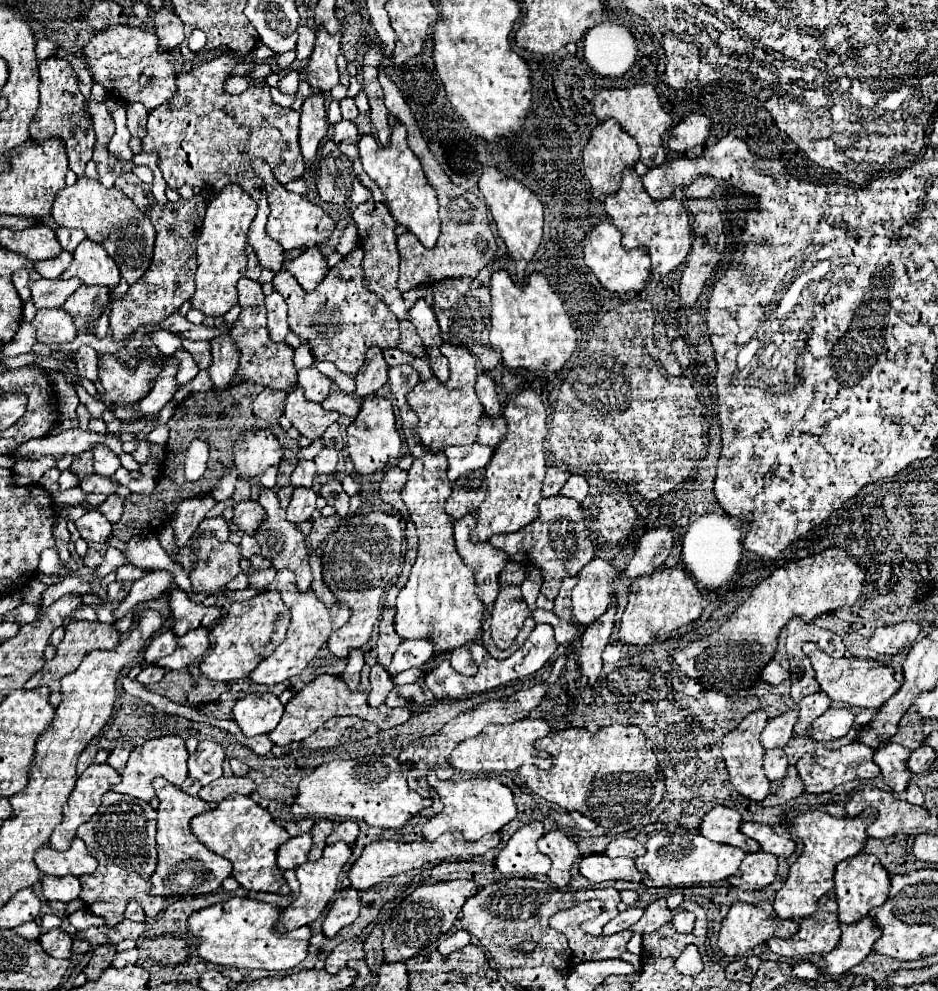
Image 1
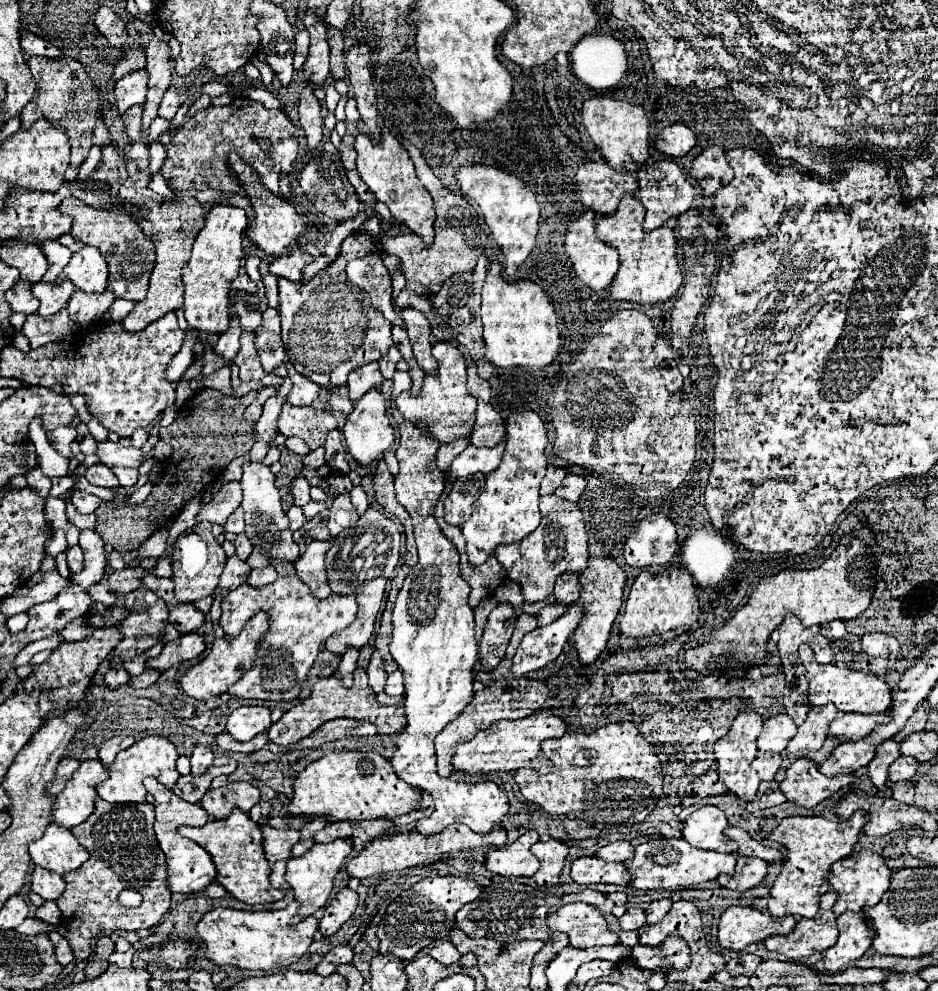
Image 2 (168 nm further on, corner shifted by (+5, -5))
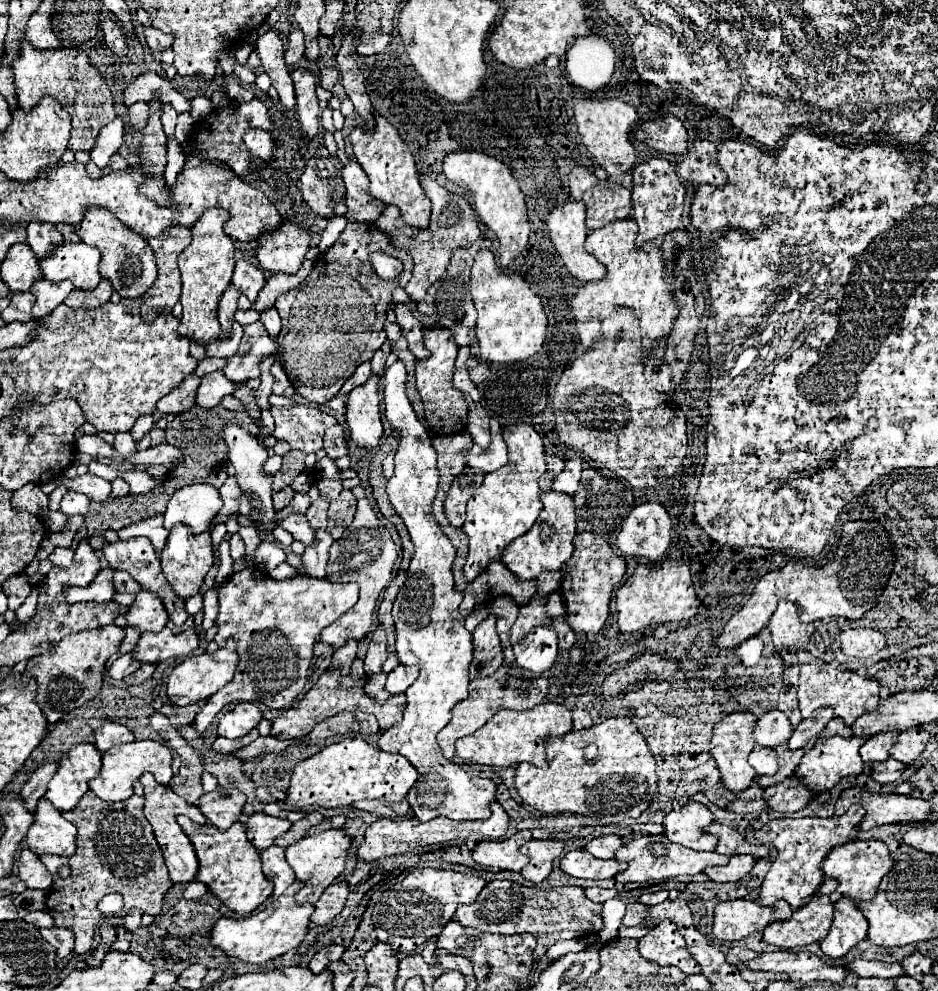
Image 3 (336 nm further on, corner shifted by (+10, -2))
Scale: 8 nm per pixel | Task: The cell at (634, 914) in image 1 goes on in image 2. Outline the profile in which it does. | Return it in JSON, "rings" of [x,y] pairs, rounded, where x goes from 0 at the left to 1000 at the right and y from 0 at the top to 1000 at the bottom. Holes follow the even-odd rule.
{"rings":[[[671,916],[662,926],[662,938],[681,938],[688,932],[688,920],[683,916]]]}

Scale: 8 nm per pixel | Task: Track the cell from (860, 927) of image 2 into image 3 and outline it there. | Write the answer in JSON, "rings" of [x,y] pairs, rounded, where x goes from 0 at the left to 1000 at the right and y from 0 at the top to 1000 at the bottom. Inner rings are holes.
{"rings":[[[896,907],[889,911],[889,929],[885,935],[885,941],[878,950],[874,950],[874,956],[881,966],[896,968],[900,966],[913,952],[923,948],[925,929],[913,915],[908,907]]]}

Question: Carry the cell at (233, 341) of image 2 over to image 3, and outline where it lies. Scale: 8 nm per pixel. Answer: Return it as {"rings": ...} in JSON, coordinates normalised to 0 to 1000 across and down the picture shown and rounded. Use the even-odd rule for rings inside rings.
{"rings":[[[243,290],[243,292],[239,294],[239,300],[235,302],[235,308],[232,308],[232,324],[235,324],[235,328],[237,328],[237,334],[243,334],[241,338],[235,340],[235,344],[239,344],[239,342],[245,340],[249,316],[252,316],[252,312],[254,312],[254,300],[256,300],[256,294],[249,292],[249,290]]]}

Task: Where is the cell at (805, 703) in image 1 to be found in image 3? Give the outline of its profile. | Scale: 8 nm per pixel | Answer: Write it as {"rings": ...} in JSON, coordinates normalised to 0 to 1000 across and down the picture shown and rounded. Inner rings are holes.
{"rings":[[[874,713],[866,719],[866,724],[857,726],[844,740],[844,744],[840,746],[840,754],[842,756],[857,756],[861,750],[870,748],[878,734],[883,732],[883,728],[889,724],[889,715],[887,713]]]}

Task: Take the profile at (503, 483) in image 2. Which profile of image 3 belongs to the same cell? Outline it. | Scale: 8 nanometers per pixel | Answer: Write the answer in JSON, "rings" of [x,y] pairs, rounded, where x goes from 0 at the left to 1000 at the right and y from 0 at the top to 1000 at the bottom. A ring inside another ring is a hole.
{"rings":[[[563,427],[542,429],[535,439],[542,449],[542,469],[520,477],[514,491],[501,502],[497,510],[497,526],[493,534],[501,544],[501,556],[495,570],[495,582],[499,586],[512,580],[512,576],[525,564],[535,564],[537,552],[550,542],[559,540],[578,516],[578,508],[574,504],[574,483],[582,475],[578,441],[571,437],[569,429]]]}

